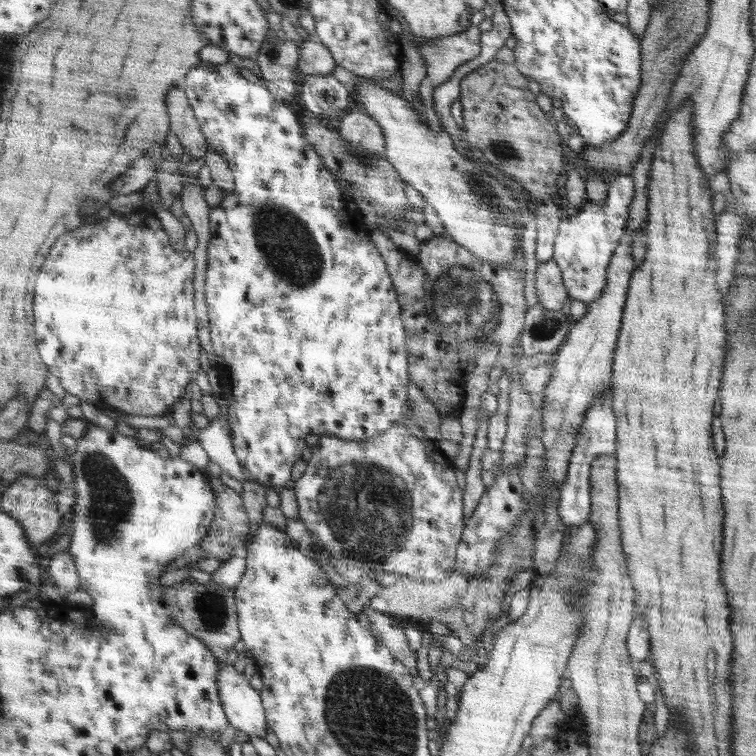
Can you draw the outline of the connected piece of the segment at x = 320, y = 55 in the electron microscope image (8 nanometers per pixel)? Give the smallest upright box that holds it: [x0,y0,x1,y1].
[298,40,336,76]

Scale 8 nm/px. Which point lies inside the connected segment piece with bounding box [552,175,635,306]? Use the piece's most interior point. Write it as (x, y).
(587, 240)

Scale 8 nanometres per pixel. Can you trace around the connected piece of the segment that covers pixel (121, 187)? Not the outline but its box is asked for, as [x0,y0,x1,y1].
[112,158,158,196]

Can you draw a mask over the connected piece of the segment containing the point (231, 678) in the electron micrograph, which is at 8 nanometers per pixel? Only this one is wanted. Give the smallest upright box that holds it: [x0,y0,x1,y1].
[218,660,266,736]

